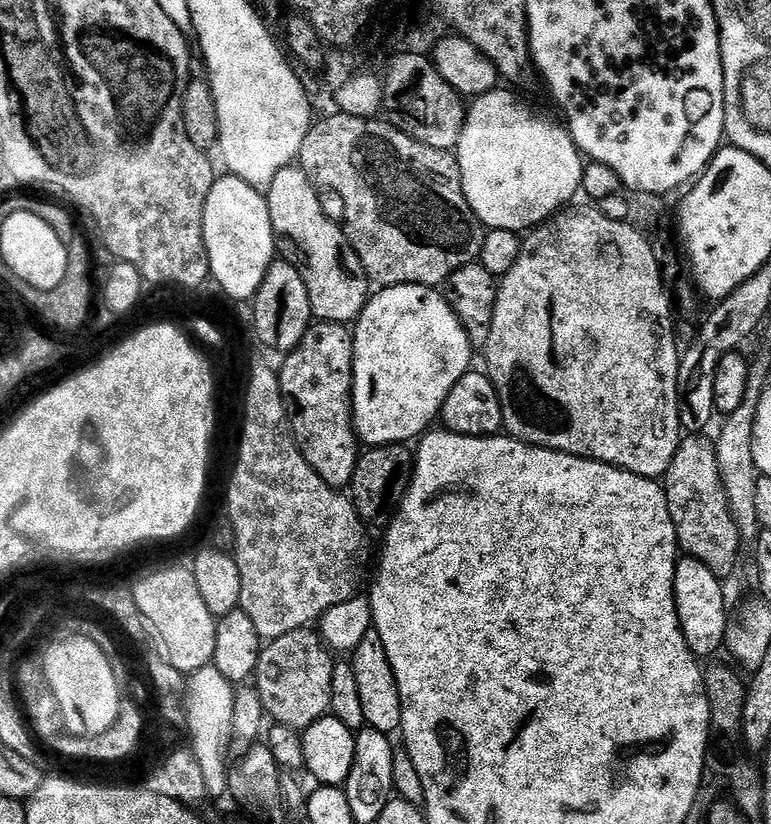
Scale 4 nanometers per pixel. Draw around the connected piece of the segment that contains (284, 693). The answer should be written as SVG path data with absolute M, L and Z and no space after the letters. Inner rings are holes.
M315 631L291 632L271 641L261 651L258 669L265 713L275 723L295 730L306 729L329 715L334 704L330 686L335 664L328 644Z

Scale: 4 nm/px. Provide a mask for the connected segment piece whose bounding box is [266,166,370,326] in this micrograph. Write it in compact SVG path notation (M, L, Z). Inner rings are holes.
M303 167L284 168L267 191L268 209L273 218L278 218L278 228L302 248L304 260L308 263L306 279L312 311L315 319L333 320L336 326L348 326L359 321L364 309L370 303L368 284L370 277L364 271L362 262L348 242L345 229L324 213L324 202L315 183Z

